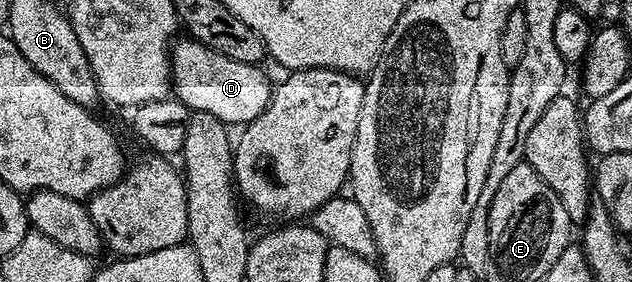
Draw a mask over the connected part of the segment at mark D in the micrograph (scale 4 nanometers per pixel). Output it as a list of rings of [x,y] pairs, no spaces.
[[[191,37],[182,38],[171,47],[170,61],[172,88],[183,106],[197,114],[218,116],[218,120],[232,128],[243,127],[262,116],[272,99],[274,86],[271,81],[268,83],[268,78],[260,71],[259,65],[251,66],[242,64],[242,60],[230,60],[230,56],[222,56]]]

